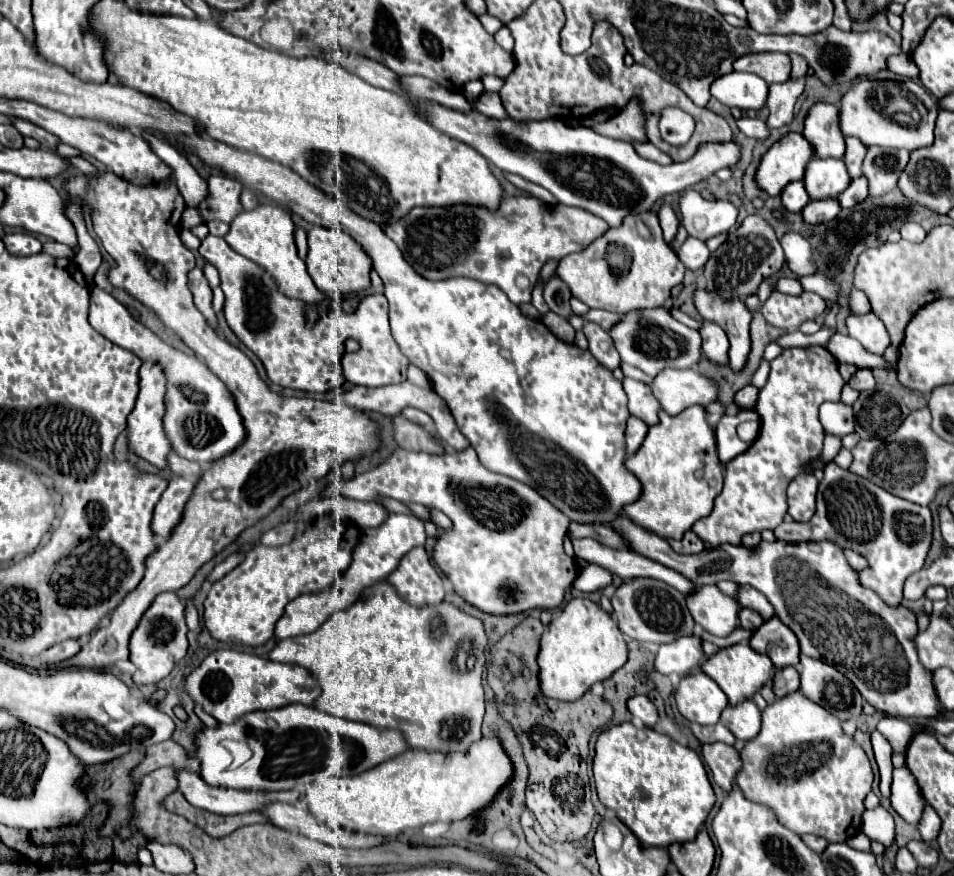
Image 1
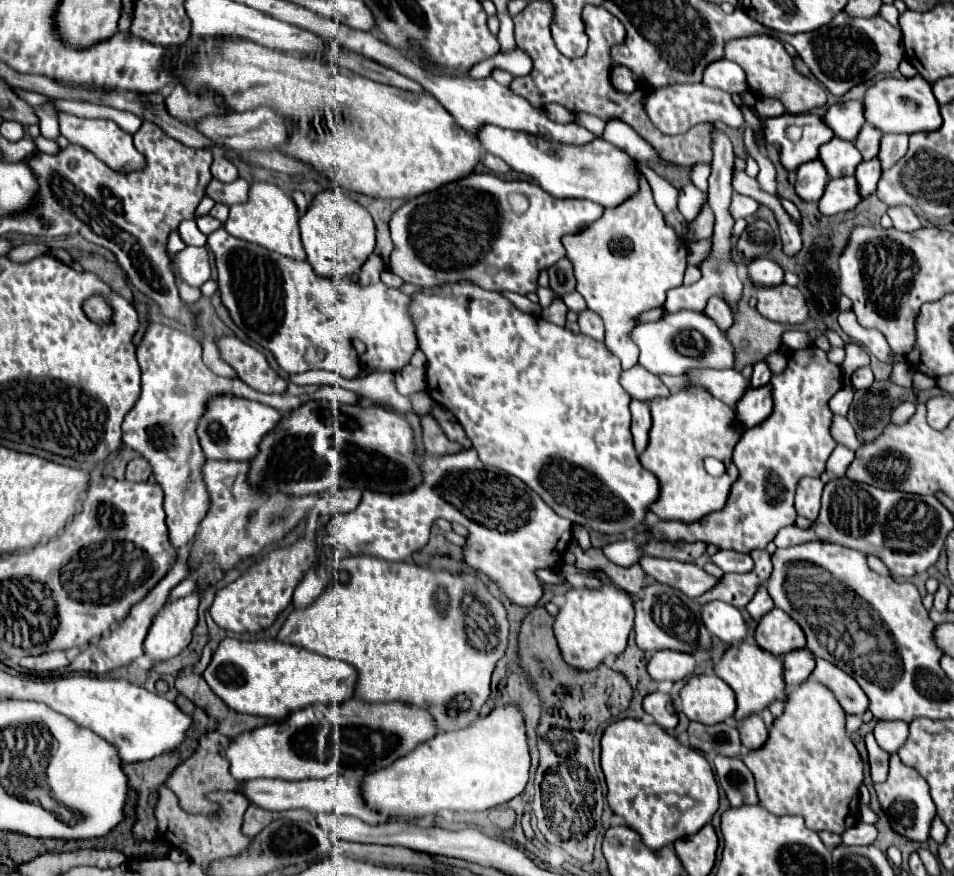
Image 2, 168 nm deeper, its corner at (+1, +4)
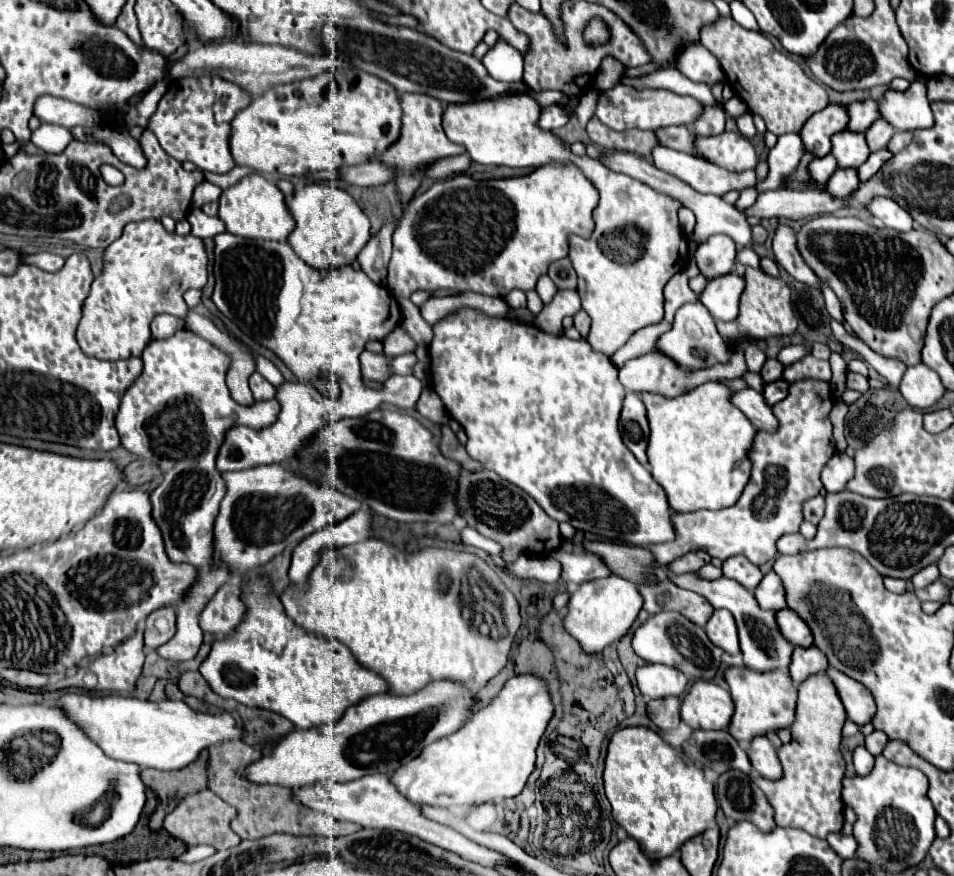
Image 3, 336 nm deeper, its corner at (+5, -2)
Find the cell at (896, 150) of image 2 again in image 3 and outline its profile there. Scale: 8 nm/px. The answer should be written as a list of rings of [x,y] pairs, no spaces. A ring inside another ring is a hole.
[[[897,131],[895,137],[889,141],[887,149],[891,149],[891,153],[899,153],[901,149],[905,149],[913,139],[913,133],[911,131]]]

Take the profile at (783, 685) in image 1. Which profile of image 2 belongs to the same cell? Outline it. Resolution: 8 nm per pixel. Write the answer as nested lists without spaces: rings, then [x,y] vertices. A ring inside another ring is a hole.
[[[799,649],[799,651],[787,653],[783,657],[783,665],[785,665],[783,679],[785,679],[787,689],[791,689],[791,687],[801,685],[811,675],[811,671],[815,667],[815,659],[807,649]]]

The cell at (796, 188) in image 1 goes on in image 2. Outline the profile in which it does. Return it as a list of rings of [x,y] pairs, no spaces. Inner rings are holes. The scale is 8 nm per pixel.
[[[815,159],[813,163],[805,163],[805,167],[797,169],[795,193],[803,201],[817,201],[823,195],[827,181],[829,179],[827,179],[827,173],[823,171],[823,165]]]

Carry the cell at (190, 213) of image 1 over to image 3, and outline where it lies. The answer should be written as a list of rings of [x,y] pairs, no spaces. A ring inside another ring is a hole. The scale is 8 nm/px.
[[[201,181],[199,187],[193,189],[193,207],[201,207],[205,203],[211,203],[211,201],[217,201],[221,195],[221,189],[219,185],[213,185],[209,181]]]

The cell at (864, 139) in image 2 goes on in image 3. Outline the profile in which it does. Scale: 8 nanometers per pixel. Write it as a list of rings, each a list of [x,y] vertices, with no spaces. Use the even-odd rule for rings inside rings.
[[[885,119],[875,121],[875,125],[871,125],[871,129],[867,129],[867,131],[865,131],[869,149],[871,149],[871,151],[885,149],[885,147],[887,147],[887,143],[889,143],[889,139],[893,137],[893,133],[895,133],[893,125],[889,125]]]

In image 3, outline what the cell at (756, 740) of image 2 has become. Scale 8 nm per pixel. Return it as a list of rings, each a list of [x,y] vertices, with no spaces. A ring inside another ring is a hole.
[[[757,737],[751,741],[747,747],[747,755],[751,759],[753,769],[765,777],[765,779],[781,779],[783,777],[783,767],[777,757],[777,749],[771,745],[767,737]]]

